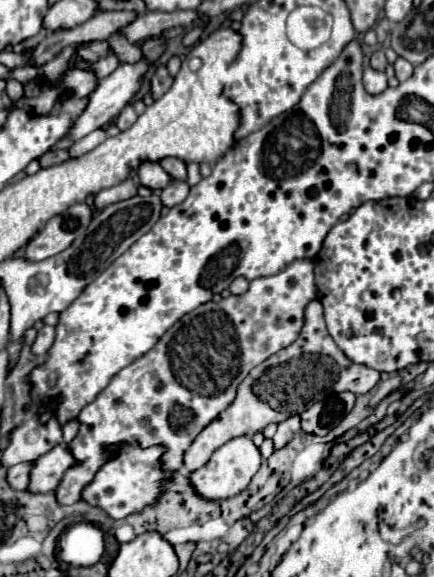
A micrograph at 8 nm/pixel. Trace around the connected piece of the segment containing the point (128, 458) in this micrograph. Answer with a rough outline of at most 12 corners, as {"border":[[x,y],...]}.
{"border":[[126,447],[82,499],[114,519],[156,503],[162,447]]}

